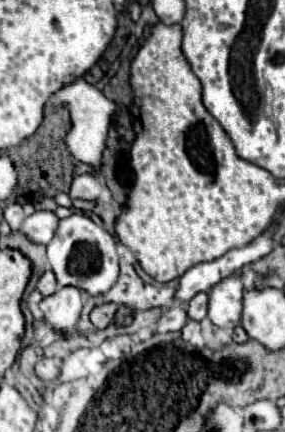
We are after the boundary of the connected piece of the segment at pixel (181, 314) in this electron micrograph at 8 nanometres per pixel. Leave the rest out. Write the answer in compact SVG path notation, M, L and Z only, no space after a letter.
M174 305L170 311L166 311L160 317L160 331L180 331L188 321L190 321L190 317L188 317L186 309L180 305Z

